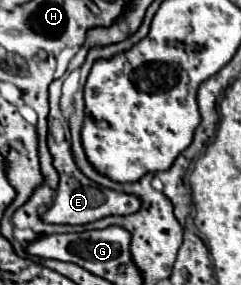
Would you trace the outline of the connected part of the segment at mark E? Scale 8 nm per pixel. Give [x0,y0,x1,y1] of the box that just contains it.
[42,78,142,224]

